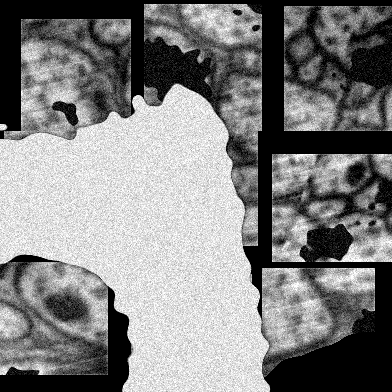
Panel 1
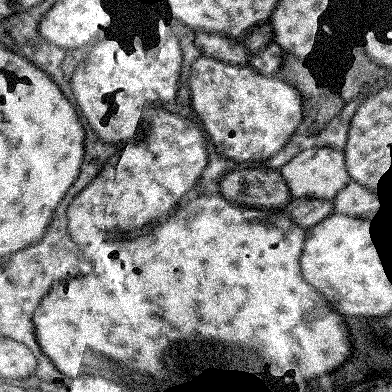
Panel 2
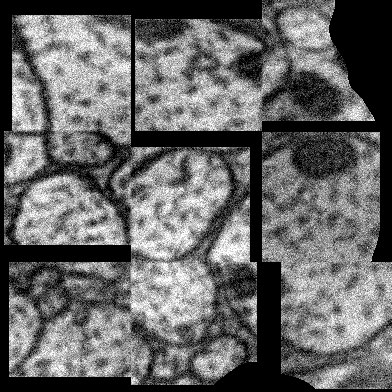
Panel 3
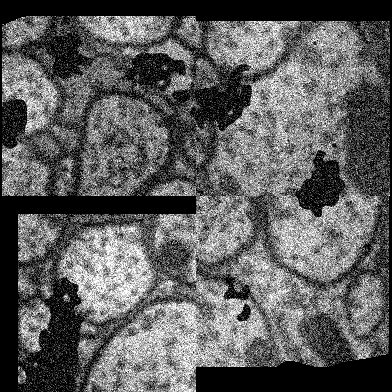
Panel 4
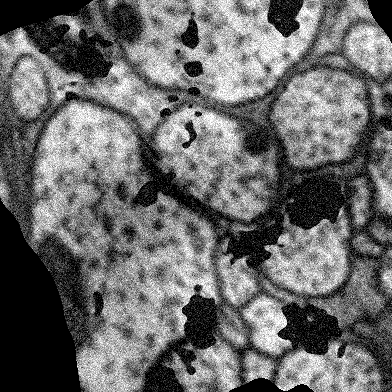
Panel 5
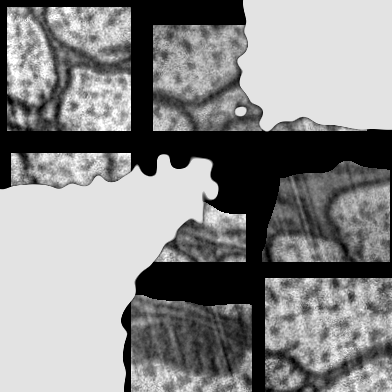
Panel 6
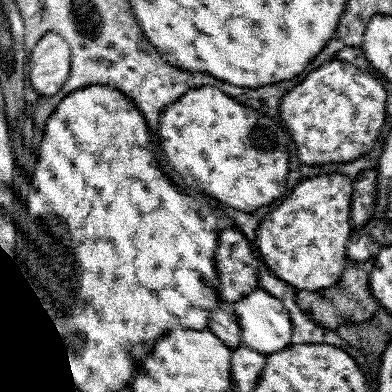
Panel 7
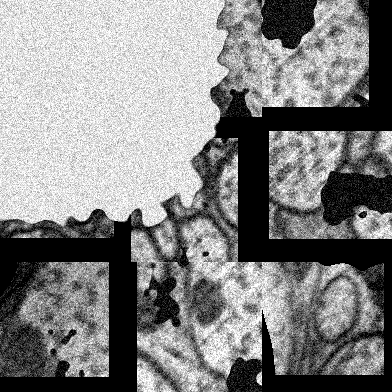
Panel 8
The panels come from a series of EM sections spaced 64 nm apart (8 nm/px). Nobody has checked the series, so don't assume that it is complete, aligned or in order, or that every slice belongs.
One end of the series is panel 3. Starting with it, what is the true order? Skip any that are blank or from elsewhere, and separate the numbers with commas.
3, 1, 6, 8, 5, 4, 2, 7

